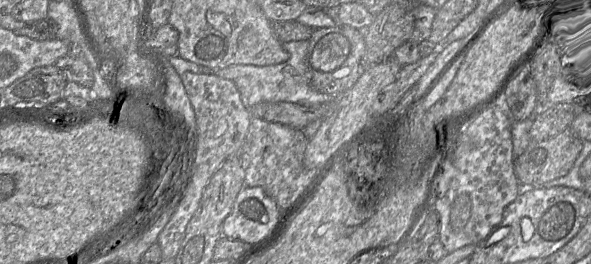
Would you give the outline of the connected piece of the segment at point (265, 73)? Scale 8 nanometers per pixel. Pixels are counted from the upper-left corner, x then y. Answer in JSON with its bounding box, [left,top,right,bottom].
[169,40,332,108]

